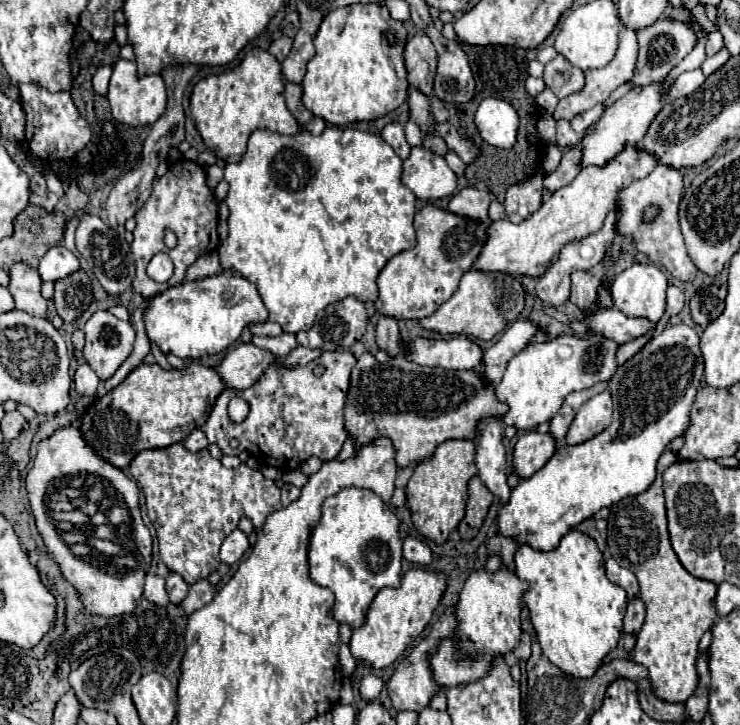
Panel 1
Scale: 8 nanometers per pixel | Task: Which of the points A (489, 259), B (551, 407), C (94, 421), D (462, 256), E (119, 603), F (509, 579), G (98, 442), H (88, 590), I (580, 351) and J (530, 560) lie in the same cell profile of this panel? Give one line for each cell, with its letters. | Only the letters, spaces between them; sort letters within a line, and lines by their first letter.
A
B I
C G
D
E H
F
J

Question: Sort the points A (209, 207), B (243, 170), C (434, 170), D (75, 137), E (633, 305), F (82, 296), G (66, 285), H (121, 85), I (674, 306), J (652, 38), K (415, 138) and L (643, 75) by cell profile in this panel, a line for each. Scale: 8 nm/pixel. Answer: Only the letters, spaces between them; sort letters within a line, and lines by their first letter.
A
B
C
D
E
F G
H
I
J L
K

